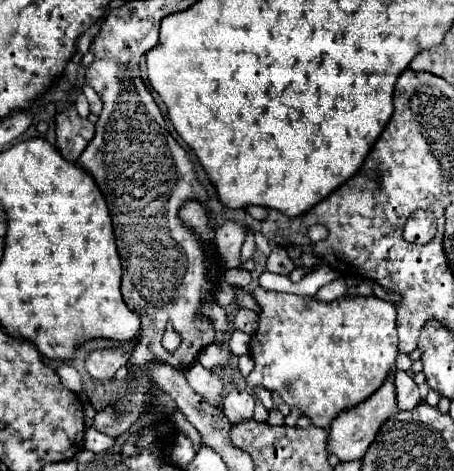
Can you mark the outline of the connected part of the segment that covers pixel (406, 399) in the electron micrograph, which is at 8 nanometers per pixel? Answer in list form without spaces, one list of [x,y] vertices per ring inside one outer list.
[[[395,371],[395,387],[397,387],[397,403],[401,411],[411,411],[421,405],[419,387],[415,385],[413,377],[405,371]]]

